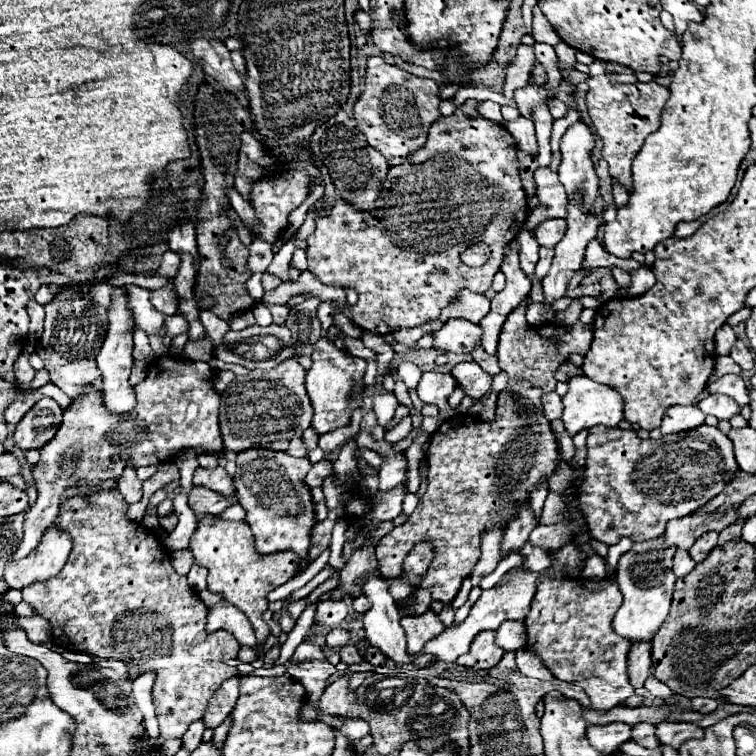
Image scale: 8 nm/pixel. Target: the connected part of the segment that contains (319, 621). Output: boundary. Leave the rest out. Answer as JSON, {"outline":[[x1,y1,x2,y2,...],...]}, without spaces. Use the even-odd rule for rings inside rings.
{"outline":[[323,599,317,605,317,615,315,615,315,629,333,629,337,627,347,615,347,605,343,599]]}

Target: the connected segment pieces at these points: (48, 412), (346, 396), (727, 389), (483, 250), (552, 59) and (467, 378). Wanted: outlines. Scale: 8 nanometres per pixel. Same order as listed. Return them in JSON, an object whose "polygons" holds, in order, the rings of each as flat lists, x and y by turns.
{"polygons":[[[51,397,39,399,15,429,15,445,21,449,41,449,61,427,63,409]],[[321,337,315,343,311,359,313,359,313,365,307,371,307,379,305,379,305,387,307,387,307,393,309,393,313,411,315,411,311,427,317,433,329,433,337,427,345,427,349,423,353,409,361,407,361,401,357,401,357,403,353,401,351,391,353,391,353,383,363,379,363,373,367,369,367,361,361,357,359,359,351,357,349,353,337,349,333,345,333,341,329,341,327,337]],[[723,375,717,381,713,381,709,387,709,393,725,393,729,397,733,397,741,407,749,403,749,391,741,379,741,375]],[[479,242,464,250,460,255,460,258,462,262,470,267,480,267,487,261,490,253,491,250,489,246,483,242]],[[535,43,533,45,535,49,535,57,537,57,537,63,541,63,545,69,547,69,547,75,549,75,549,87,557,87,559,81,561,81,561,71,557,67,557,53,555,53,555,47,551,45,545,45,545,43]],[[475,361,459,363,459,365,455,365,455,369,451,373,457,379,457,383,461,385,461,389,471,397,481,397,483,393,491,391,493,377,489,373,485,373]]]}

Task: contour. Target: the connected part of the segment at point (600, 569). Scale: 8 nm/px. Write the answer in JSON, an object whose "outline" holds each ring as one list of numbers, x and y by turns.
{"outline":[[591,557,591,561,587,561,587,565,585,565,585,569,583,569,583,575,585,575,587,579,595,580,601,580,603,577,607,577,603,561,601,561,599,557]]}

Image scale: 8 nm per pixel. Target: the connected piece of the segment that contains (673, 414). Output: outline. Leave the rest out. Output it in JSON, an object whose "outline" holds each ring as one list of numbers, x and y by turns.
{"outline":[[673,405,665,411,663,423,661,423,661,433,681,433,681,431,689,431,695,429,699,425,703,425,705,415,699,411,699,407,683,407,683,405]]}

